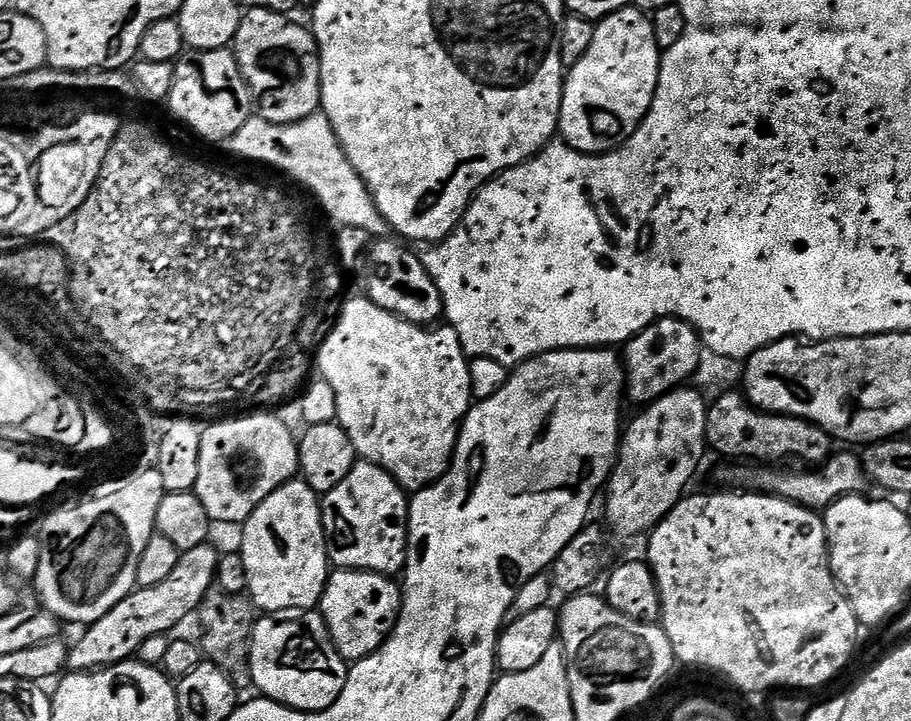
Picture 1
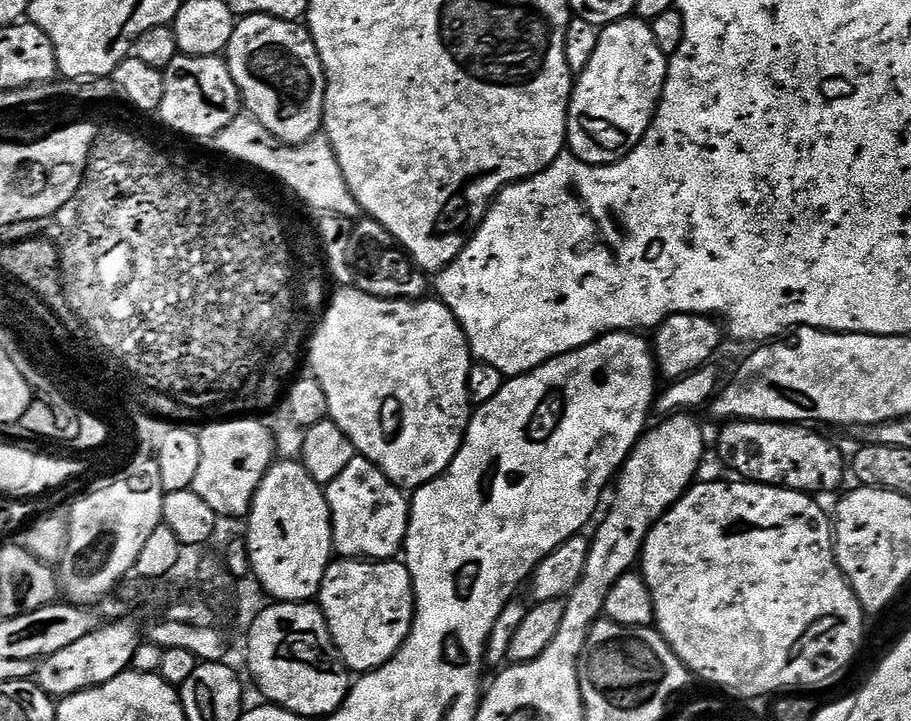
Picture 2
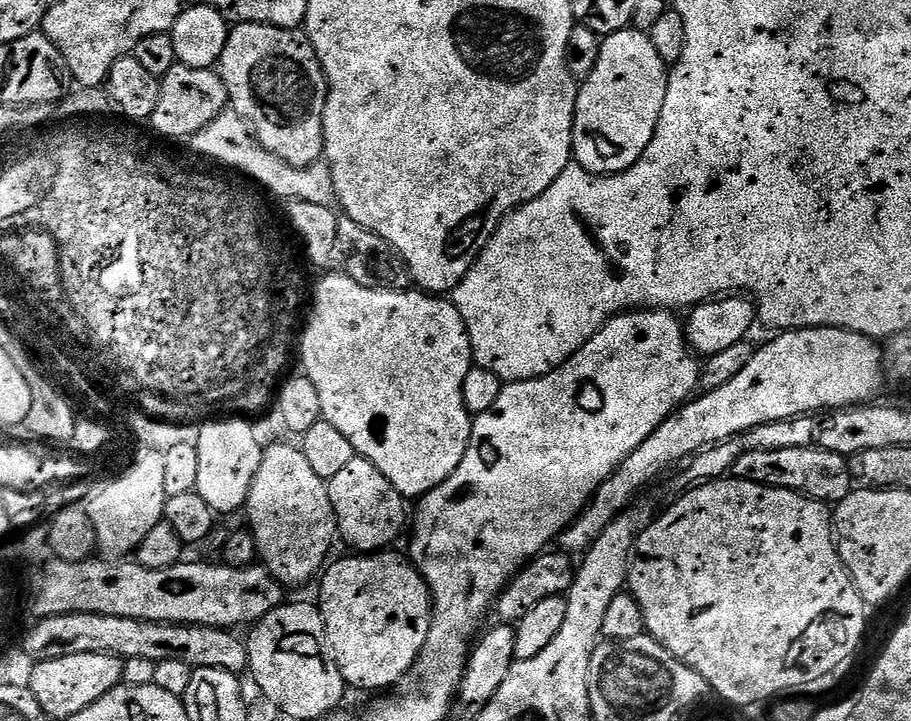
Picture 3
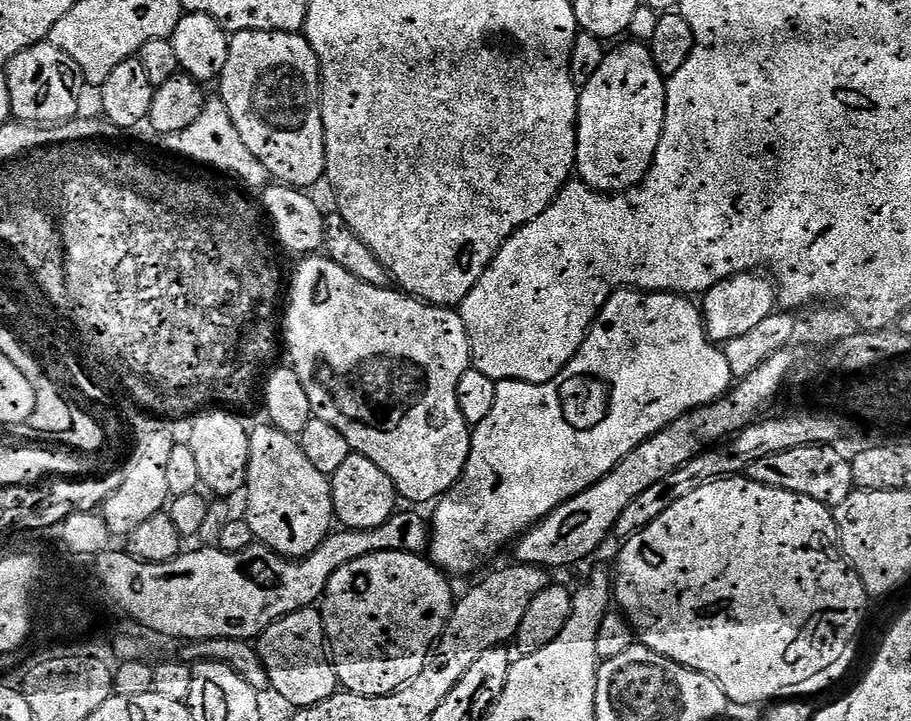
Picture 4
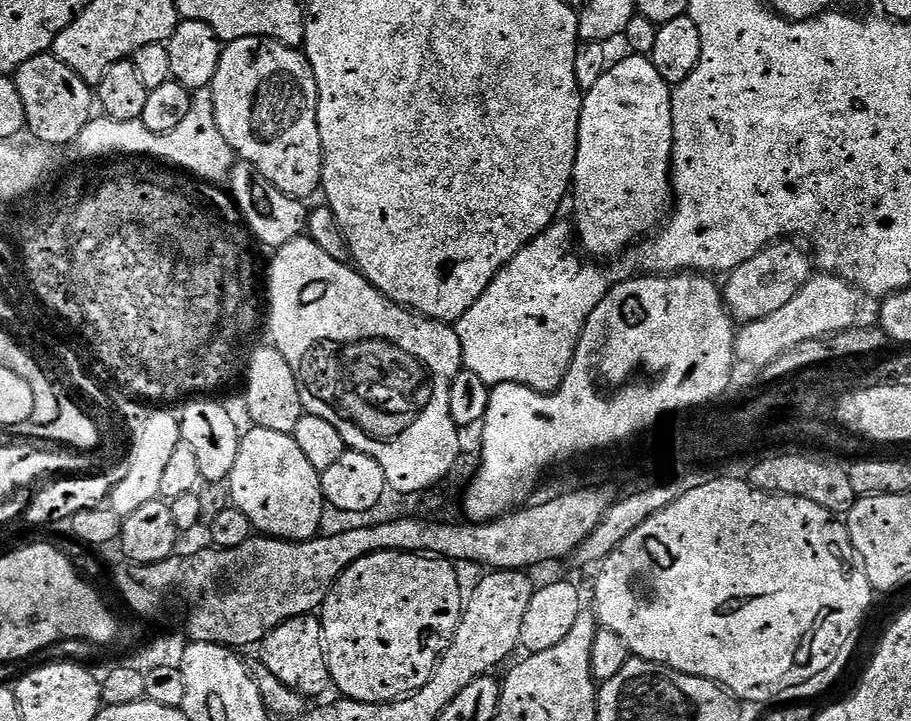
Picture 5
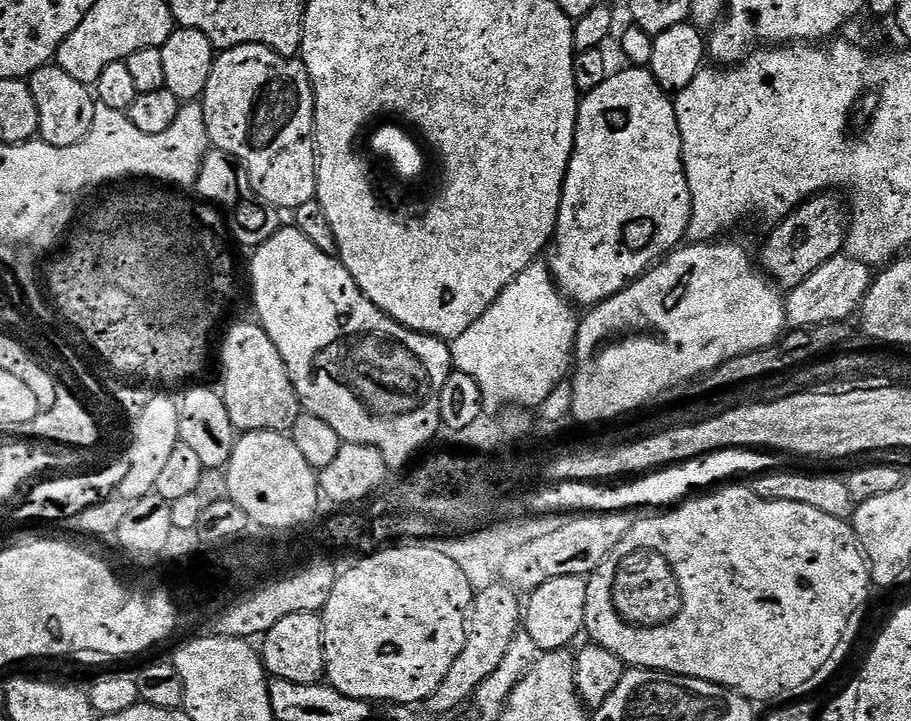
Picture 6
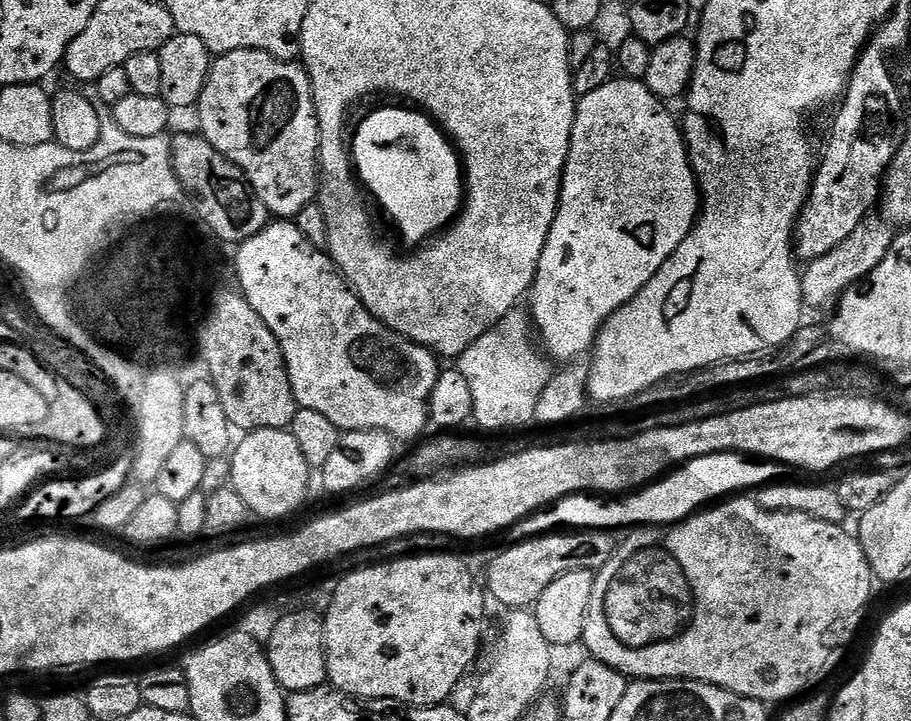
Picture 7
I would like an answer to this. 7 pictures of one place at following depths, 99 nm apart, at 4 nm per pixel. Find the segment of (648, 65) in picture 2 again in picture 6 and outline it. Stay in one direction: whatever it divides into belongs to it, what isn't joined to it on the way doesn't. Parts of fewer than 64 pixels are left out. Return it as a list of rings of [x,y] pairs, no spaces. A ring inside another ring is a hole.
[[[624,66],[621,72],[613,71],[593,92],[587,93],[580,101],[580,113],[576,123],[576,145],[572,151],[572,161],[568,167],[568,173],[564,179],[564,193],[558,210],[558,222],[556,223],[556,235],[550,248],[552,260],[550,267],[552,277],[556,279],[556,287],[572,301],[573,305],[588,304],[595,306],[604,300],[609,300],[614,294],[618,294],[628,284],[632,284],[643,276],[649,268],[664,259],[669,252],[675,252],[685,243],[690,218],[692,217],[692,195],[690,186],[686,182],[684,173],[684,159],[682,158],[682,134],[678,130],[678,118],[676,117],[676,105],[673,97],[665,92],[662,86],[654,78],[651,68],[633,68]]]

